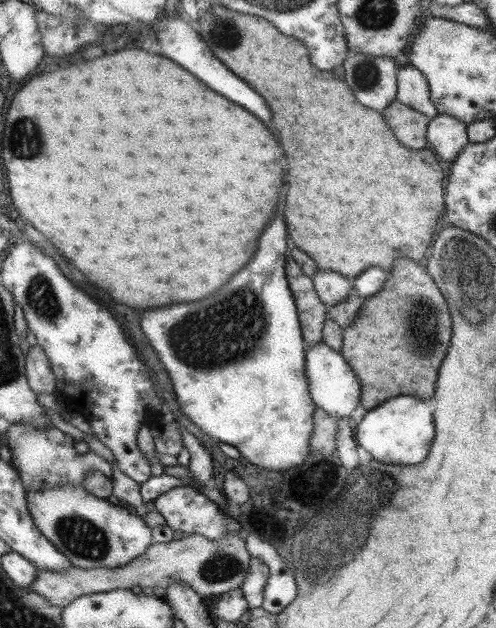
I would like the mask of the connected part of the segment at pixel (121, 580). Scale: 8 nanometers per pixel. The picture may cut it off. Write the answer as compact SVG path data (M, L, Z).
M199 534L183 535L182 539L172 542L152 543L148 550L144 551L138 558L130 561L128 564L118 568L98 567L93 569L81 569L80 567L71 566L63 571L38 570L34 582L29 584L32 592L37 592L43 596L52 606L64 608L70 602L74 602L76 598L88 595L103 593L104 591L116 590L124 588L131 590L134 586L141 588L168 588L173 582L183 582L189 588L197 592L203 599L210 596L221 595L229 590L239 588L246 580L250 572L251 554L247 551L247 546L238 534L225 534L220 540L208 540Z

